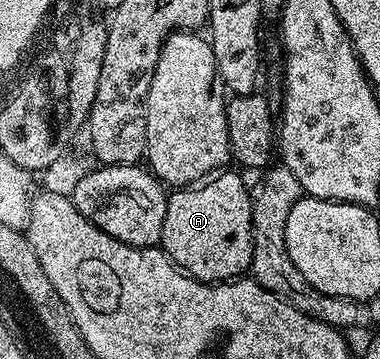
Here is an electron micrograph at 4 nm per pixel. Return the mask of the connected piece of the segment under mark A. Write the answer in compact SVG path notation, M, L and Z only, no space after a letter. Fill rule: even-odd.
M230 170L218 171L212 178L198 183L196 186L178 187L176 190L168 193L165 202L165 217L163 218L163 234L161 235L160 247L163 249L165 255L168 256L182 272L192 276L195 280L204 280L207 284L215 284L244 277L246 273L250 271L253 262L253 219L251 218L251 202L249 201L251 188L248 183L245 185L235 173L229 171Z

